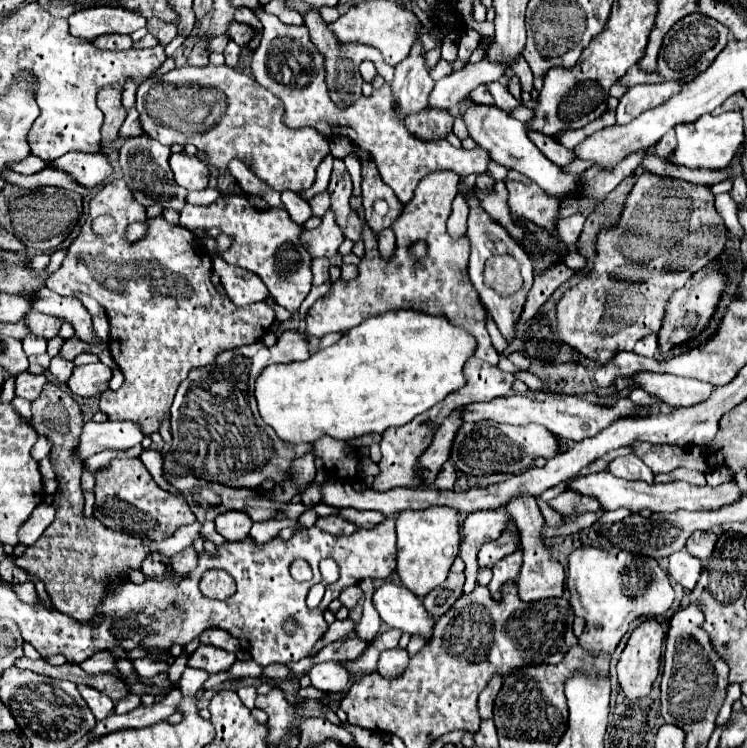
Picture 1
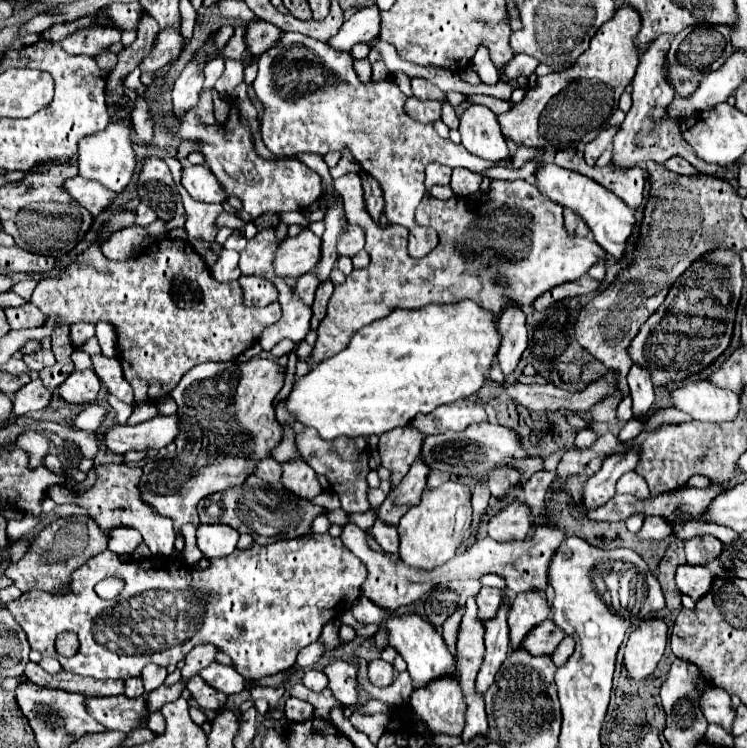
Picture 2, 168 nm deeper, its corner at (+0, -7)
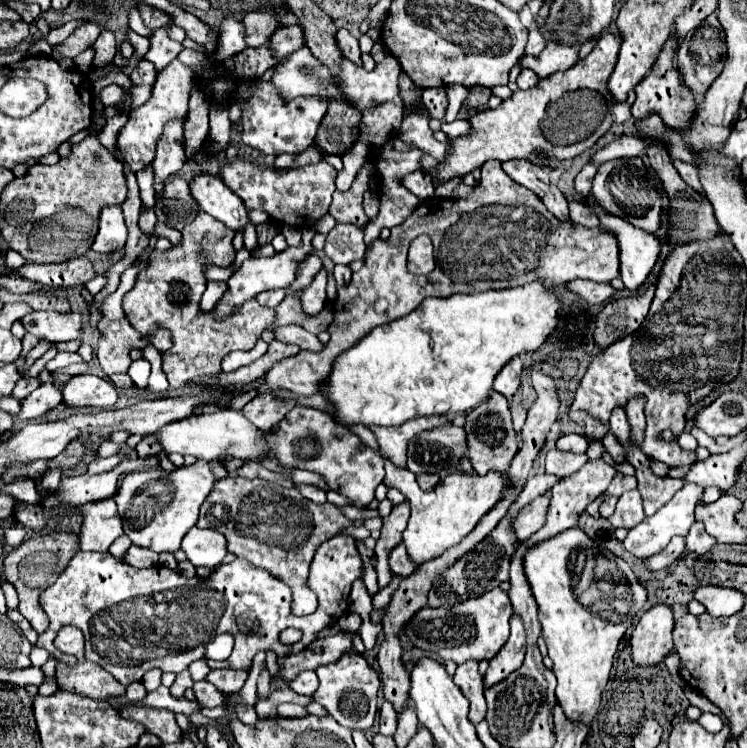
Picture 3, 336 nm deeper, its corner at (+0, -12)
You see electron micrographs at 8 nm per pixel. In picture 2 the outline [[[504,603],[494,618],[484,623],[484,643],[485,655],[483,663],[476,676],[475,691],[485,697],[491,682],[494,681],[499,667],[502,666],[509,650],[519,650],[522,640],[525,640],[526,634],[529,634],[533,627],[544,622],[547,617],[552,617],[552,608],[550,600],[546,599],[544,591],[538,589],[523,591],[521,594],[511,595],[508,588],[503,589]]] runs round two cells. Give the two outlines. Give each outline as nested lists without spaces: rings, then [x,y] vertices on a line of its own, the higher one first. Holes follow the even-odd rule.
[[[508,588],[503,589],[503,596],[504,603],[501,604],[500,610],[494,618],[484,623],[485,655],[475,681],[475,691],[483,697],[512,649],[507,622],[512,595]]]
[[[538,589],[523,591],[512,595],[510,610],[507,616],[510,646],[519,650],[522,640],[533,627],[552,617],[550,600],[546,599],[544,591]]]

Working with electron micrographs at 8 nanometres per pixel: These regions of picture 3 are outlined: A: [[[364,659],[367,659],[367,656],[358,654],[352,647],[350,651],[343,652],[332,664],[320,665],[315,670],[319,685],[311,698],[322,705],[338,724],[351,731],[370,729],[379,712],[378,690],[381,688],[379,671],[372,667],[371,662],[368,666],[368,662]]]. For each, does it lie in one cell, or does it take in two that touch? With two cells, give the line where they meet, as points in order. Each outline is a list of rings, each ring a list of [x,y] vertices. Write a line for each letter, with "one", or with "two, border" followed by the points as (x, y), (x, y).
A: one

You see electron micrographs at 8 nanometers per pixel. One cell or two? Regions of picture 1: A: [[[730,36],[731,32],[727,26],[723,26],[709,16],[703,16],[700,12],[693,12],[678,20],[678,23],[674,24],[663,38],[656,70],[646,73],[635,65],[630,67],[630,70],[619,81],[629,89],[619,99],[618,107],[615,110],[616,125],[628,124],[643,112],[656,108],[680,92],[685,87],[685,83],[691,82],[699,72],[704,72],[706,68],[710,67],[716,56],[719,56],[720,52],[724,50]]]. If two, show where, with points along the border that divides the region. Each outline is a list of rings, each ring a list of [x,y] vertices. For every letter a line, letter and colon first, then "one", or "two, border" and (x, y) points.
A: two, border (684, 83), (681, 80), (668, 80), (636, 83), (629, 87)

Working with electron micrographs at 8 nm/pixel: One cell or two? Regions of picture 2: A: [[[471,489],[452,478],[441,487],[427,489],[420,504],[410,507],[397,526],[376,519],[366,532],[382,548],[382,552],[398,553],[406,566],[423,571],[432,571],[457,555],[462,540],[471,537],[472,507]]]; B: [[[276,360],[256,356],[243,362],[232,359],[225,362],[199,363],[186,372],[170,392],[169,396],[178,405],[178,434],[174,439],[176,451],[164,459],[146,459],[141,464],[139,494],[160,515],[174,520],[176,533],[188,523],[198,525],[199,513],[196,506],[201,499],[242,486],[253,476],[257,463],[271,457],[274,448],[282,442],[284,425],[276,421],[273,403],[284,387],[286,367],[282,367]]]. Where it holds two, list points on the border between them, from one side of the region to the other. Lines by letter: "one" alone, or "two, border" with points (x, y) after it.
A: two, border (397, 526), (398, 540), (399, 553)
B: one

